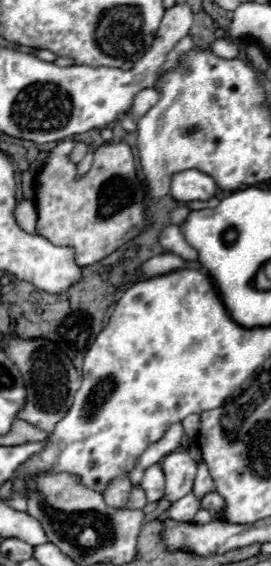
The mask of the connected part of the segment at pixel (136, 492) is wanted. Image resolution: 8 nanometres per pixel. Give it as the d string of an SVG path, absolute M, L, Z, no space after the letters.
M138 485L138 487L132 487L132 495L130 495L130 501L128 501L126 507L132 507L132 509L144 509L146 503L148 503L148 501L146 501L146 495L144 495L142 487L140 487L140 485Z

